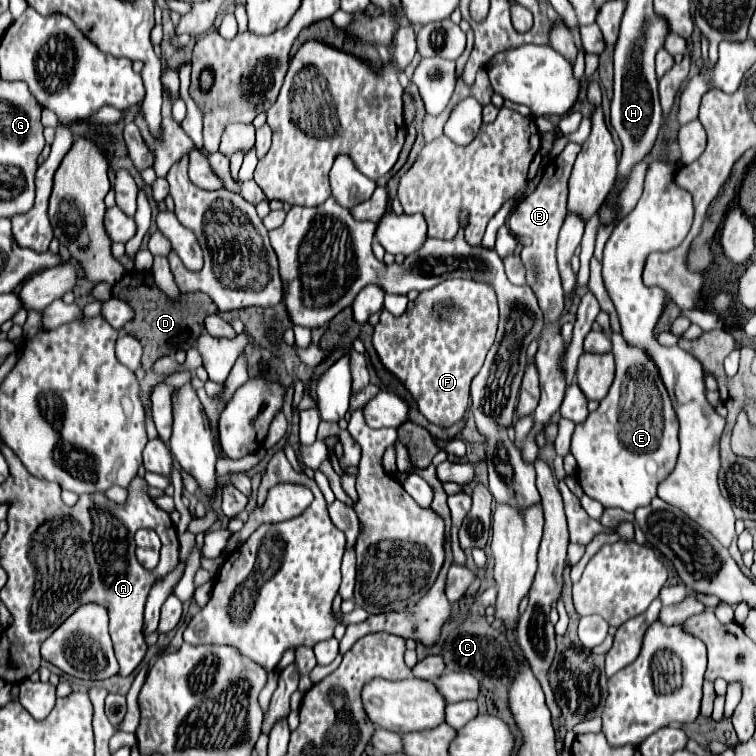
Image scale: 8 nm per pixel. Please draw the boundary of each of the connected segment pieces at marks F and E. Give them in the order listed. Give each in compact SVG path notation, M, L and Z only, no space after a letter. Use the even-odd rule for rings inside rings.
M453 278L441 282L431 290L423 290L415 302L409 302L409 308L403 316L393 316L387 310L383 310L375 326L373 346L385 370L395 374L411 392L419 412L431 424L449 428L455 422L459 422L467 410L469 384L473 376L479 372L489 348L493 346L497 334L497 322L499 322L499 308L493 286L477 280Z
M619 332L611 334L613 356L617 364L617 374L609 394L599 402L599 408L589 414L585 424L575 426L571 440L571 454L577 460L577 482L583 492L601 502L605 508L623 508L625 512L635 512L639 506L647 506L657 496L659 482L669 476L675 468L679 454L679 420L671 406L671 398L655 372L655 364L649 364L647 356L639 348L627 346Z

